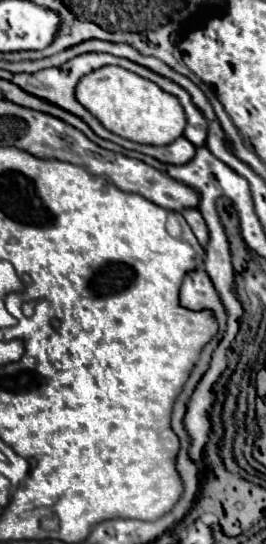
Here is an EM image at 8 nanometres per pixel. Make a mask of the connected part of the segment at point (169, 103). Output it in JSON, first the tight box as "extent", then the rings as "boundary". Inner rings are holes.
{"extent":[76,66,186,146],"boundary":[[[102,66],[86,74],[76,88],[78,102],[94,114],[104,128],[138,144],[164,146],[184,134],[186,114],[180,100],[154,82],[120,66]]]}

